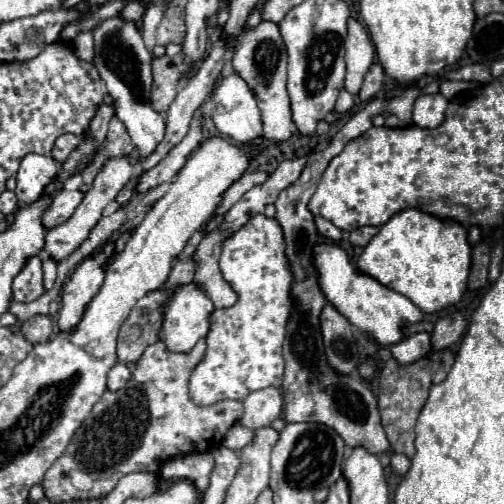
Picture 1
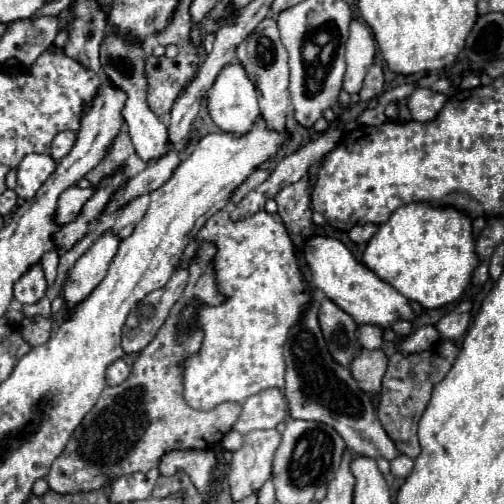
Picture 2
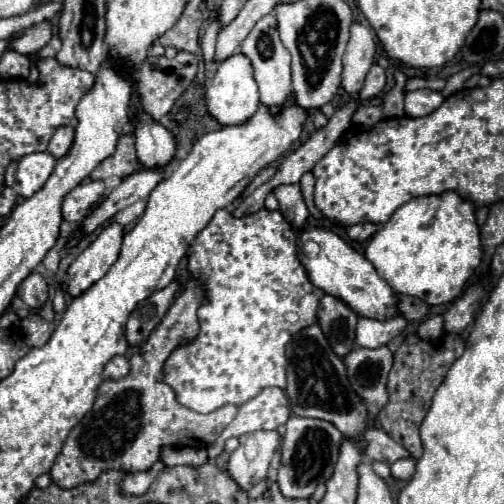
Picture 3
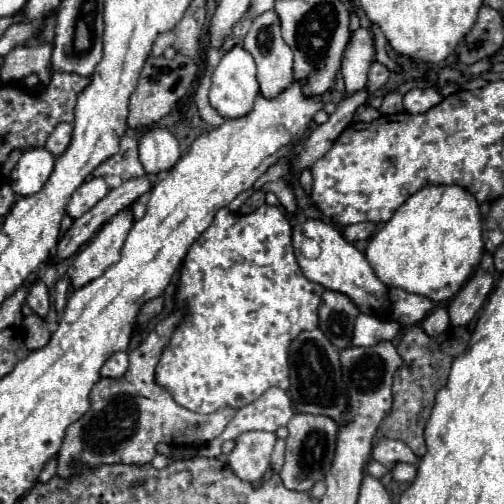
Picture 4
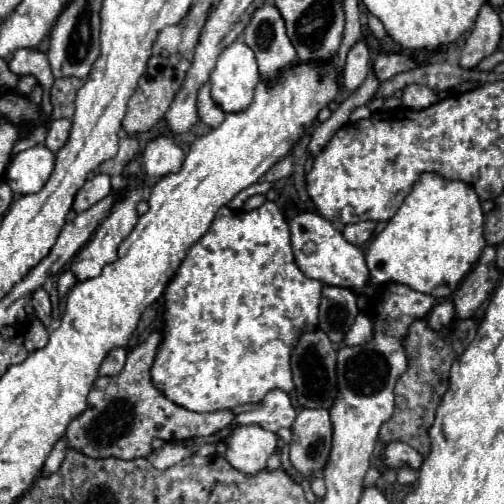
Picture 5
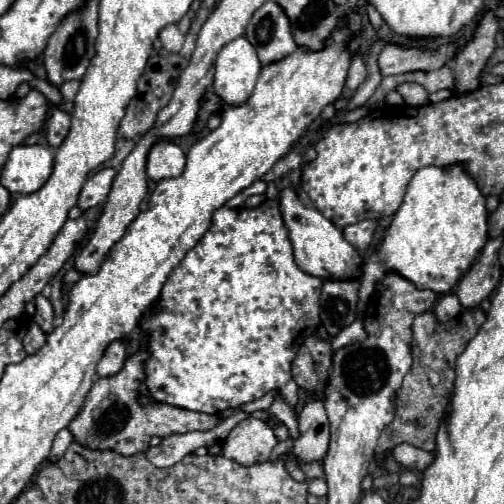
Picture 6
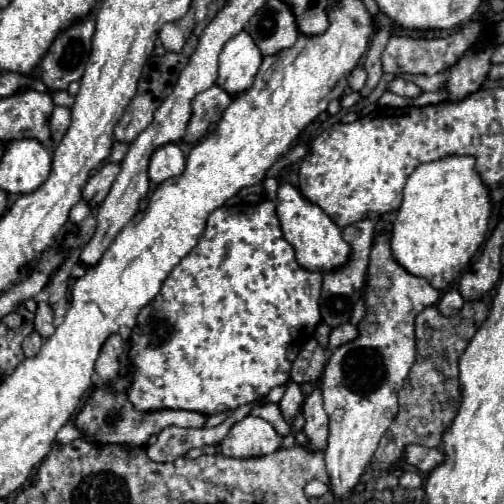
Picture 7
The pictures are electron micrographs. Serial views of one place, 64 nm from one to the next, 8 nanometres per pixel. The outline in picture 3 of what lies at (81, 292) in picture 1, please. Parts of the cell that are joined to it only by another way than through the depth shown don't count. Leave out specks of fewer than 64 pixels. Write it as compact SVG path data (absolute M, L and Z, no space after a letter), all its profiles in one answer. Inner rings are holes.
M110 222L110 226L102 228L96 240L68 268L70 296L78 296L108 272L108 268L120 256L122 238L124 238L124 226L120 226L118 222Z

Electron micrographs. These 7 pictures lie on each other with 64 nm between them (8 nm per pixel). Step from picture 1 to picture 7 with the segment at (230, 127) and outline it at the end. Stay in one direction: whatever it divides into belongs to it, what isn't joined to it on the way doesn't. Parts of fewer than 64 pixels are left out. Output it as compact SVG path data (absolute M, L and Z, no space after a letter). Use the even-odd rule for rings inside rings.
M242 30L228 40L220 52L216 84L220 84L226 92L232 92L232 96L238 96L252 86L260 62L262 54L258 46L254 44L252 36Z

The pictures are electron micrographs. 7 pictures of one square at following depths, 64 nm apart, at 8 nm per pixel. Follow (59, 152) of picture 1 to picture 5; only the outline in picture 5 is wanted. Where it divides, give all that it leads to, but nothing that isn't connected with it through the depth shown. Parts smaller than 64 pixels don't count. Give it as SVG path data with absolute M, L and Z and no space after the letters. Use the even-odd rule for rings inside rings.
M68 118L52 120L48 136L46 136L46 148L50 148L52 152L58 152L66 144L68 134L70 134L70 120Z

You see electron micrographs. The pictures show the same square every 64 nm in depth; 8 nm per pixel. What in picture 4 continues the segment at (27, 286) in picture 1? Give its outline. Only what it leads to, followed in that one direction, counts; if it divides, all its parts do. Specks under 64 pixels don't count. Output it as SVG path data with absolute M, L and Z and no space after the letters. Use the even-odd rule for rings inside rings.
M36 280L30 288L30 294L26 298L26 304L34 310L34 314L38 314L40 318L46 318L48 316L48 310L50 310L50 298L48 298L48 290L44 286L42 280Z

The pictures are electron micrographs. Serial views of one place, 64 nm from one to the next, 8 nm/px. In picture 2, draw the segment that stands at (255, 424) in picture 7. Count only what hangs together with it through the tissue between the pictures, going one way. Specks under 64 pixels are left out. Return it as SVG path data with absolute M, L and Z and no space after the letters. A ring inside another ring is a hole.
M256 430L244 436L242 448L232 454L228 484L232 500L244 500L272 474L272 458L280 444L278 430Z

